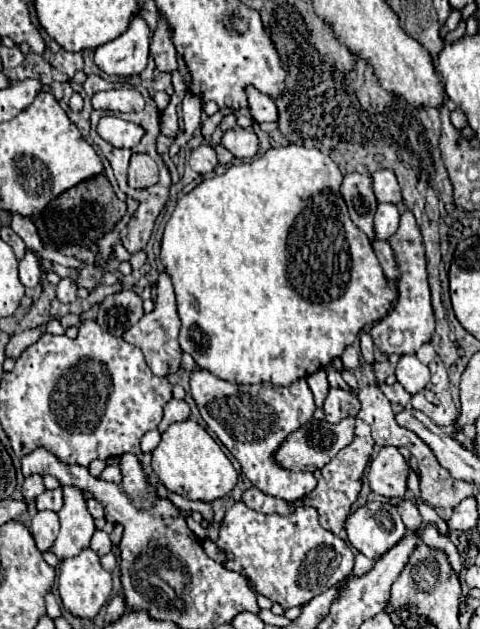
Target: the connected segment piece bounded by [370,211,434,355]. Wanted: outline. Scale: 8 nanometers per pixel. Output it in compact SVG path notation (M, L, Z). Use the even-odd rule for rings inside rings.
M410 211L402 213L400 227L392 235L390 247L394 251L394 259L396 259L396 265L398 265L398 271L400 271L400 277L398 277L398 301L396 301L394 309L372 327L370 335L374 339L374 345L380 347L386 355L392 355L392 353L406 355L406 353L416 353L420 349L420 345L428 343L432 339L432 335L434 335L434 313L432 313L432 305L430 305L424 243L422 243L420 227L418 227L418 223L416 223L416 219L414 219L414 215ZM390 327L398 327L402 331L402 343L400 345L390 343Z

